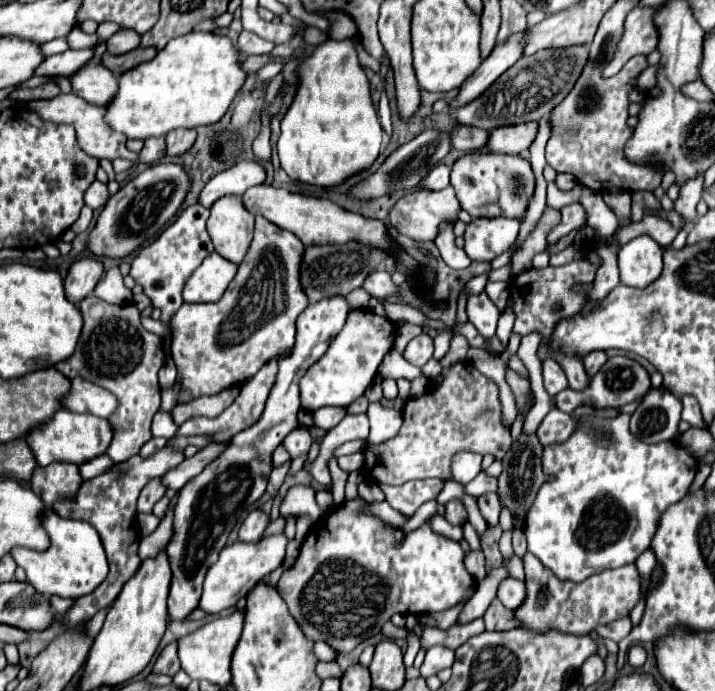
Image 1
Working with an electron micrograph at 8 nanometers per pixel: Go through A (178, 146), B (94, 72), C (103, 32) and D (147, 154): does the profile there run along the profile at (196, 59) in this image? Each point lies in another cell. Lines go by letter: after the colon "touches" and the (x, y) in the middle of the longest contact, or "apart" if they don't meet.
A: touches (180, 128)
B: touches (114, 93)
C: apart
D: touches (154, 137)

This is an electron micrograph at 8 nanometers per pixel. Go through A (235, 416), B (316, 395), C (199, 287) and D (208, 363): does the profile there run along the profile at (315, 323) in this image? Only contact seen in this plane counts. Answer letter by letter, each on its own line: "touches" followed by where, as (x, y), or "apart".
A: touches (264, 405)
B: touches (318, 359)
C: apart
D: touches (296, 326)

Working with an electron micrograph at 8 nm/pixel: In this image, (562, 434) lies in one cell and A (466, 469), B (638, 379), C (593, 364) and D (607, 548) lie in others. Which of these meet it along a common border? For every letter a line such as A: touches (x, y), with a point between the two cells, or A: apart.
A: apart
B: touches (561, 410)
C: apart
D: touches (567, 438)

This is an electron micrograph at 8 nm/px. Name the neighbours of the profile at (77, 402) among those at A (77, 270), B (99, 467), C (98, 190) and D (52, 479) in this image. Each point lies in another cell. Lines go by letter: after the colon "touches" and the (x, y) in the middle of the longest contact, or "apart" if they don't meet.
A: apart
B: apart
C: apart
D: apart

